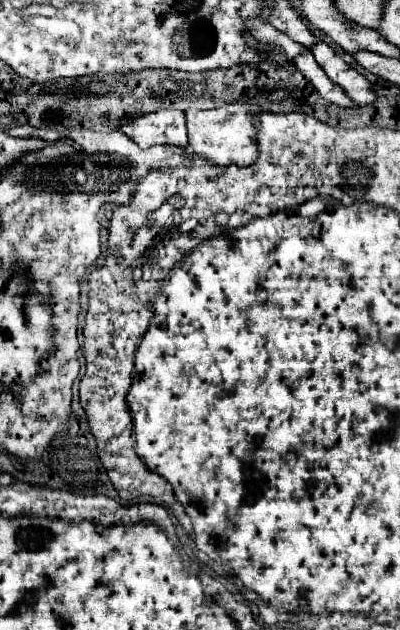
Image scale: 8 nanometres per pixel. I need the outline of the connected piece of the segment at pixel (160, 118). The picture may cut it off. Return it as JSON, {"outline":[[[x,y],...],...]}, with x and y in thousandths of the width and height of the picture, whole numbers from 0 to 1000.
{"outline":[[[393,175],[338,187],[298,206],[313,216],[333,219],[333,225],[343,225],[343,232],[353,232],[358,238],[388,229],[433,229],[453,235],[468,232],[463,181],[453,175]]]}

